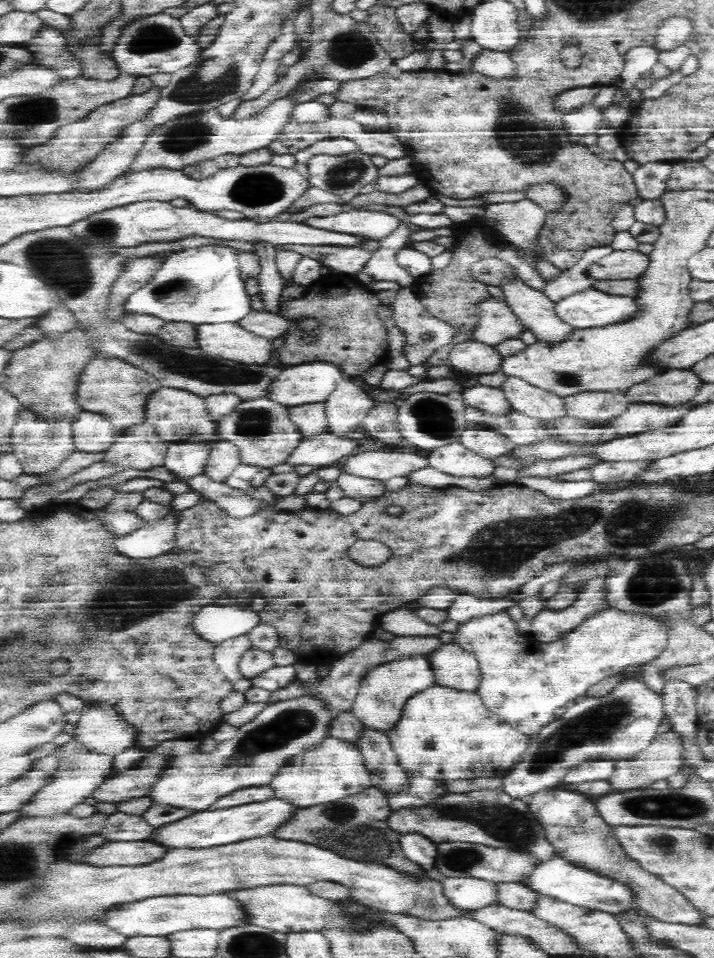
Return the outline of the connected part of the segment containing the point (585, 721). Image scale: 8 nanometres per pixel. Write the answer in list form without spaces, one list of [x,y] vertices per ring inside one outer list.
[[[640,681],[618,683],[602,697],[586,697],[567,705],[565,713],[530,736],[528,750],[502,778],[504,792],[523,799],[564,782],[568,771],[595,759],[632,759],[659,736],[663,699]]]

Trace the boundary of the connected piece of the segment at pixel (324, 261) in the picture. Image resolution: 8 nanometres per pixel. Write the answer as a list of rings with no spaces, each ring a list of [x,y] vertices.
[[[285,244],[274,247],[277,251],[295,251],[304,257],[317,260],[324,268],[342,273],[357,274],[363,270],[371,251],[362,248],[336,246],[300,246],[300,244]]]

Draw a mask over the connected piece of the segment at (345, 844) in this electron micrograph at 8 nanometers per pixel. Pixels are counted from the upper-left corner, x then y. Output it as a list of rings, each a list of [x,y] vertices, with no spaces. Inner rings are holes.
[[[371,786],[364,792],[345,796],[344,800],[332,804],[298,808],[282,825],[276,826],[270,835],[327,848],[340,856],[356,860],[387,864],[400,872],[424,875],[424,870],[404,855],[400,835],[388,828],[387,819],[391,812],[389,802],[386,793]]]

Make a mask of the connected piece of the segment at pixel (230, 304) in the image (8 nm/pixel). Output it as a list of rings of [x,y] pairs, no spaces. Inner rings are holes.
[[[204,245],[198,248],[184,249],[174,253],[174,256],[160,268],[152,280],[136,292],[130,294],[124,304],[125,313],[135,315],[152,315],[167,323],[204,324],[238,323],[251,311],[251,296],[246,293],[245,282],[241,280],[242,273],[236,261],[236,249],[221,245]]]

